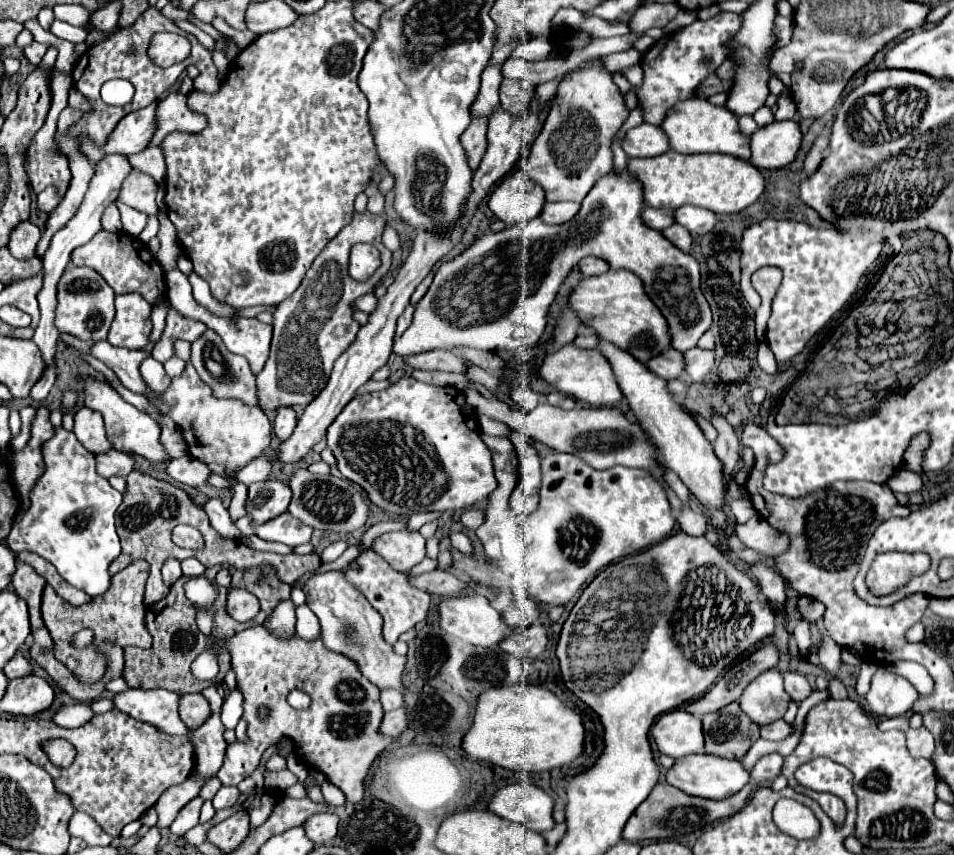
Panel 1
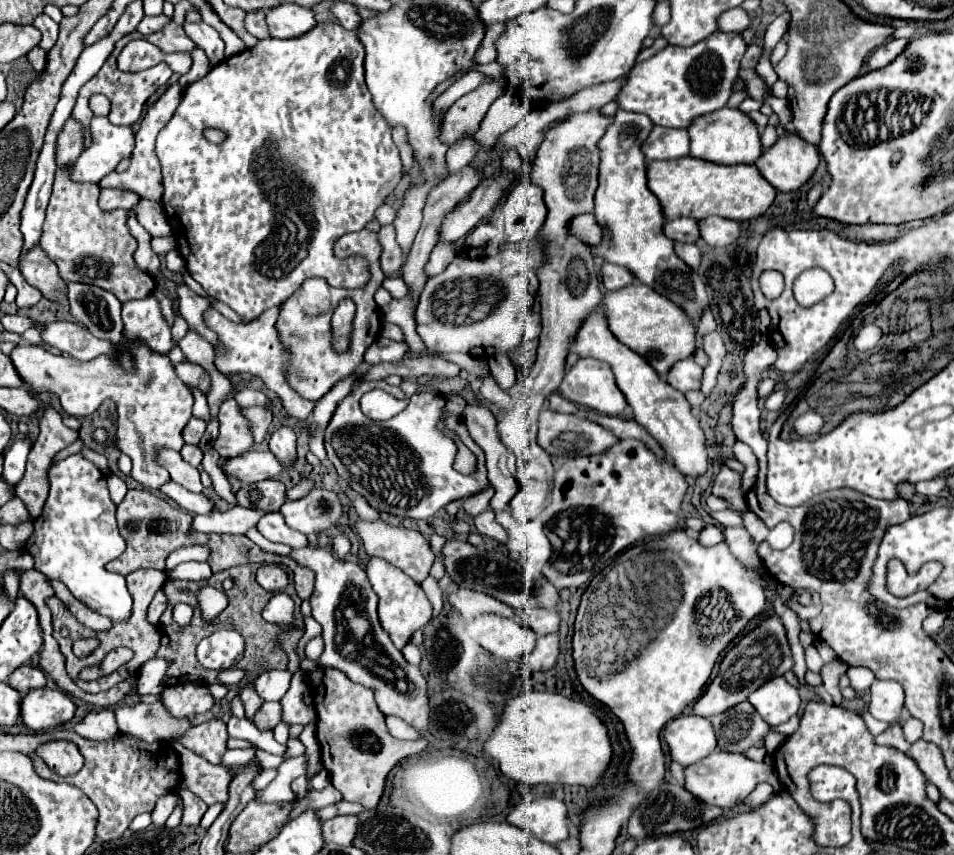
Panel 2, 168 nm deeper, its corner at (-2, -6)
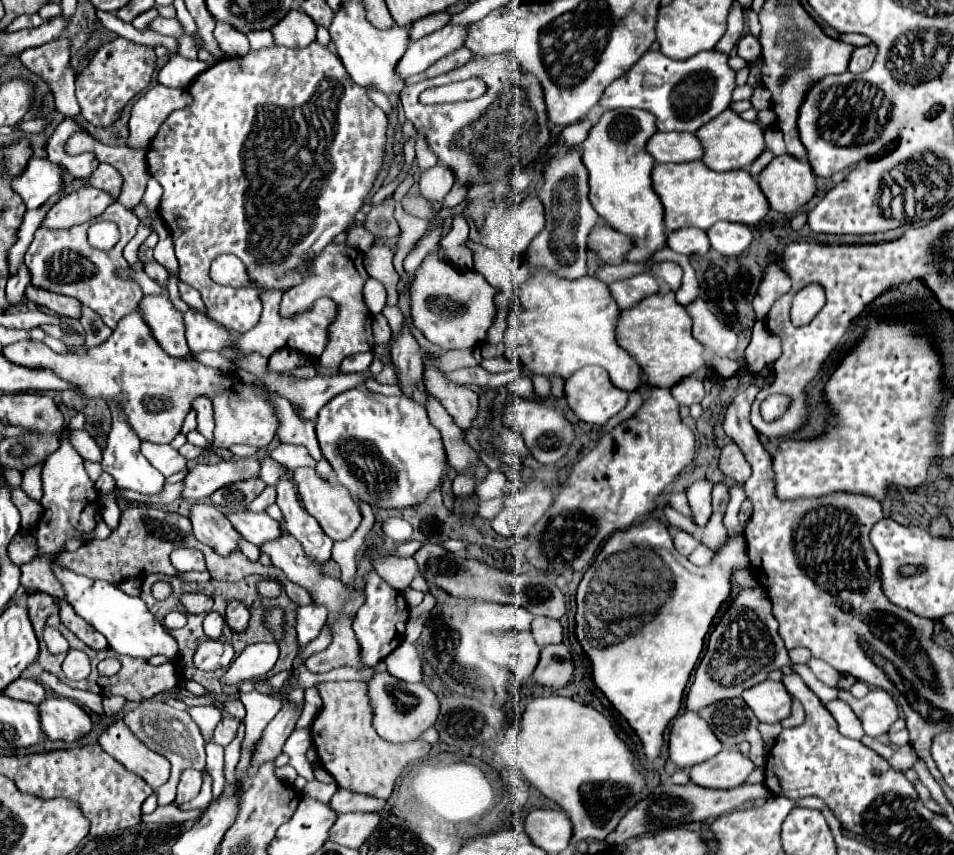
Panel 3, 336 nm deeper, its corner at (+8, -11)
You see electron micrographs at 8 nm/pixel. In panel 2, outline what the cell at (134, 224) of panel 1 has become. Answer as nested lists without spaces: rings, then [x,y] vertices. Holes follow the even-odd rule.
[[[129,210],[129,230],[139,240],[139,248],[137,248],[137,254],[135,254],[135,262],[139,262],[139,266],[143,270],[149,270],[155,276],[157,270],[159,270],[159,258],[157,258],[157,254],[149,246],[149,242],[151,242],[149,232],[145,232],[145,228],[141,228],[141,224],[137,224],[137,216],[135,216],[133,210]]]

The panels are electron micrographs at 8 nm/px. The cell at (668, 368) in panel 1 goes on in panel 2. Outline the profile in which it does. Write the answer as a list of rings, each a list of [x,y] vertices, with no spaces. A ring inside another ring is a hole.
[[[685,358],[673,364],[671,372],[667,374],[667,384],[671,384],[679,392],[687,392],[687,390],[699,388],[701,374],[703,374],[703,368],[697,366],[691,358]]]

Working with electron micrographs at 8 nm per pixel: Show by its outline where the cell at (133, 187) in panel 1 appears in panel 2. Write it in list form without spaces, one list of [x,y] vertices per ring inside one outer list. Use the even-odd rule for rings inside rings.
[[[105,188],[105,190],[101,190],[99,206],[101,206],[101,210],[117,210],[117,208],[133,210],[133,204],[137,204],[137,200],[141,200],[141,196],[137,196],[135,192]]]

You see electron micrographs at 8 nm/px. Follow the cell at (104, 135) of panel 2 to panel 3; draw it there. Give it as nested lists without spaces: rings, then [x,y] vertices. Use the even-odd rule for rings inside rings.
[[[29,159],[27,167],[17,177],[13,177],[11,189],[19,193],[27,209],[37,209],[55,191],[59,191],[61,177],[63,171],[59,171],[59,165],[47,159]]]

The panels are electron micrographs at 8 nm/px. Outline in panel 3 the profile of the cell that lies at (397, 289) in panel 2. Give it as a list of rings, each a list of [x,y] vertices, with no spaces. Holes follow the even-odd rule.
[[[387,305],[383,308],[382,313],[387,318],[391,328],[391,341],[395,341],[403,329],[403,315],[397,307]]]

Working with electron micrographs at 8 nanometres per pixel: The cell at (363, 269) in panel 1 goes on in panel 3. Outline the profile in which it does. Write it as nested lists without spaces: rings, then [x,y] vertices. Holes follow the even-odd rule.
[[[317,41],[305,49],[287,49],[287,47],[275,45],[269,49],[249,51],[245,57],[239,57],[239,59],[223,59],[223,61],[215,63],[213,67],[209,67],[205,73],[201,73],[193,81],[193,85],[189,87],[189,93],[193,97],[193,103],[181,111],[171,113],[163,121],[157,135],[153,137],[153,141],[149,145],[149,153],[147,153],[147,167],[149,167],[149,173],[165,189],[161,205],[159,205],[159,213],[161,213],[163,221],[167,223],[167,227],[171,229],[171,235],[175,241],[175,255],[179,261],[181,281],[185,281],[185,283],[193,285],[197,291],[201,291],[203,303],[205,303],[205,313],[213,321],[221,323],[223,327],[227,325],[227,329],[235,329],[239,333],[245,333],[245,331],[253,329],[261,317],[263,307],[261,307],[261,299],[259,299],[259,289],[261,287],[285,289],[285,287],[293,287],[293,285],[301,283],[303,267],[309,259],[309,251],[311,249],[323,249],[335,235],[339,235],[339,233],[347,231],[347,227],[351,227],[355,213],[361,211],[361,205],[365,203],[365,197],[369,197],[369,191],[371,191],[371,187],[377,179],[377,173],[381,169],[387,117],[385,117],[383,109],[377,107],[367,97],[367,91],[361,85],[355,85],[355,81],[351,81],[349,73],[345,71],[343,63],[339,61],[339,57],[333,51],[321,47]],[[307,201],[313,201],[313,211],[309,211]],[[221,253],[237,255],[247,265],[249,275],[255,281],[255,287],[235,289],[235,287],[223,287],[223,285],[215,283],[209,277],[209,267],[211,267],[213,259],[219,257]]]

